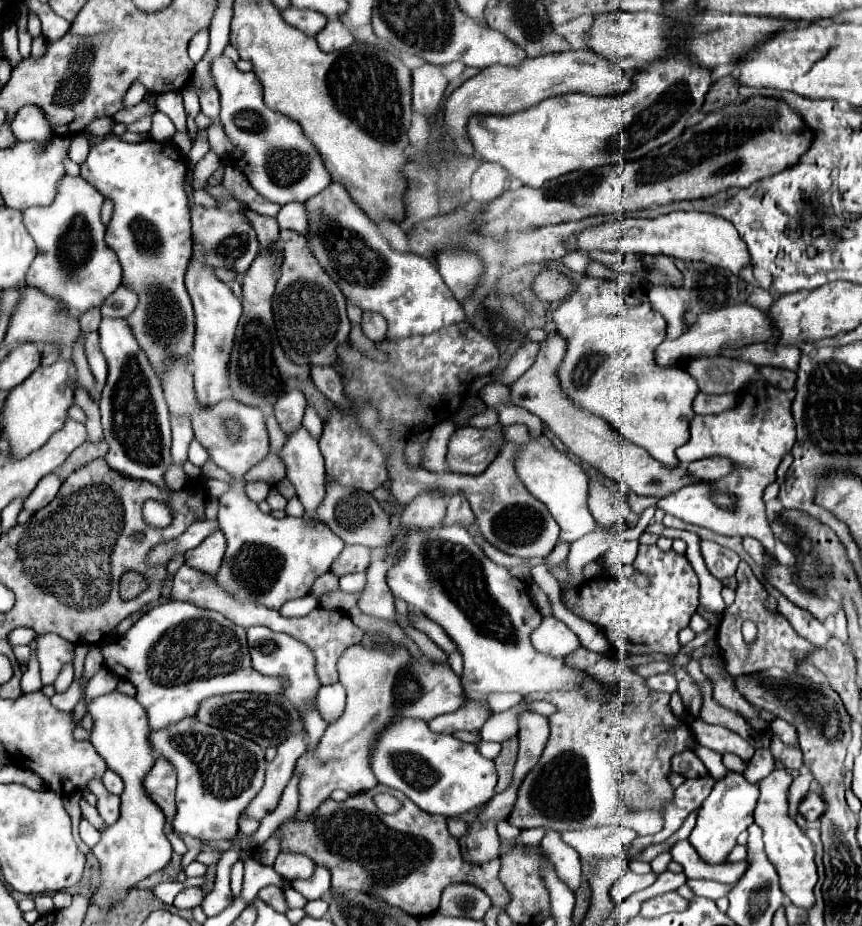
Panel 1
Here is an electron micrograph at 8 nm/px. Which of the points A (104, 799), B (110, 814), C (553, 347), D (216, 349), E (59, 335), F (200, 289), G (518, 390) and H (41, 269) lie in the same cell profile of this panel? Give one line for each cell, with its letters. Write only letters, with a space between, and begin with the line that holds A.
A B
C G
D F
E
H

